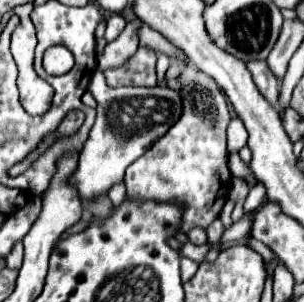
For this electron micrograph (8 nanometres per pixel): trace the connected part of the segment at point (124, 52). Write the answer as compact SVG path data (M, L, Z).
M133 19L127 23L127 27L123 29L123 33L105 45L105 49L97 55L97 69L105 71L107 67L115 67L121 65L125 59L129 59L137 47L139 47L139 37L137 37L137 29L141 27L141 21Z

